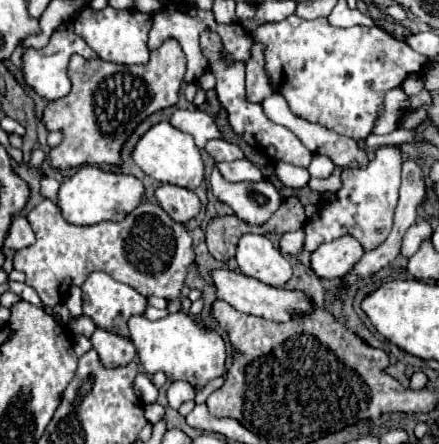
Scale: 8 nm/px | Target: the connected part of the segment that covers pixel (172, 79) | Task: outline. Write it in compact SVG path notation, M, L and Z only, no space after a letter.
M165 40L159 50L151 52L147 64L121 66L101 58L87 60L79 54L71 56L67 74L73 88L67 96L53 100L43 110L47 132L63 132L63 140L49 152L49 162L59 168L77 168L81 164L121 164L121 148L133 130L153 112L175 106L179 86L185 76L185 54L175 40Z

